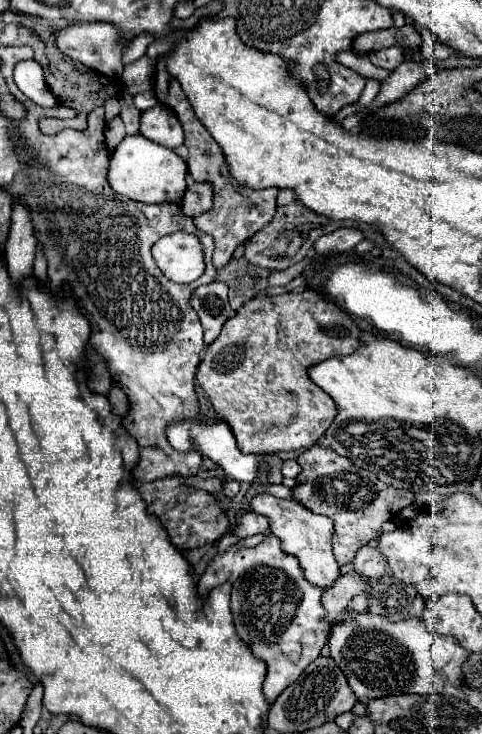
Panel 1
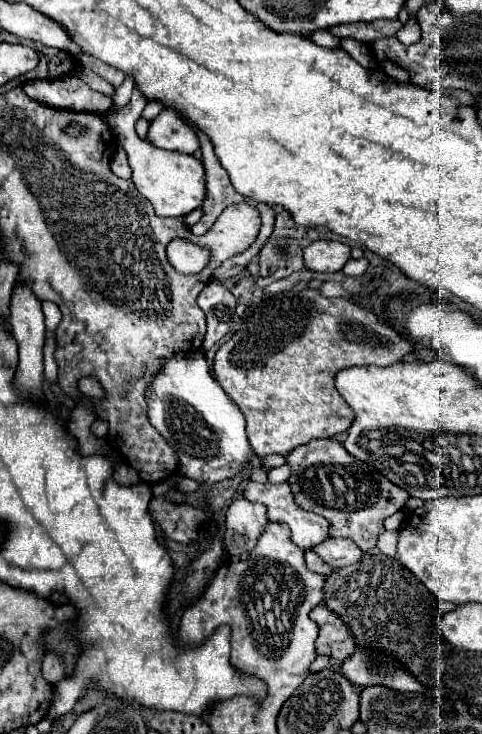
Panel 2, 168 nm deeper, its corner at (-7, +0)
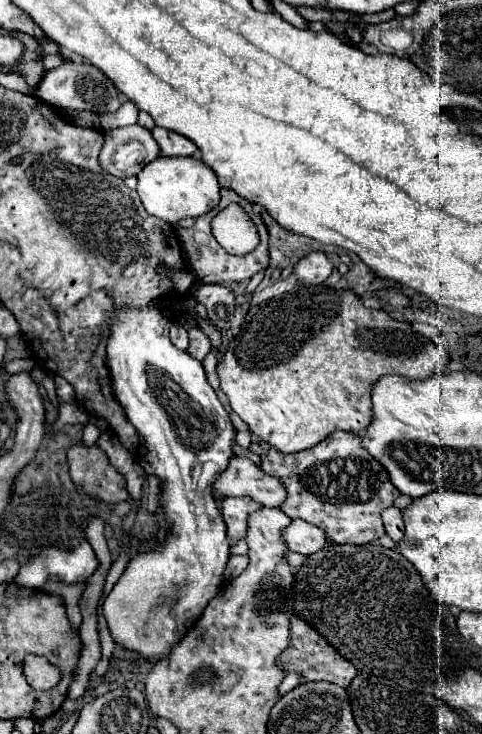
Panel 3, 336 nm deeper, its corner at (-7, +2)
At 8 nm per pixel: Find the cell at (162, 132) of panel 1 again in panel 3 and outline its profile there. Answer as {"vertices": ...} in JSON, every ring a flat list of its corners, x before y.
{"vertices":[[154,127,152,129,152,135,158,141,164,157,178,157,178,155,188,157,188,155,194,155,196,153,194,143,190,139,174,133,174,131,166,131,162,127]]}

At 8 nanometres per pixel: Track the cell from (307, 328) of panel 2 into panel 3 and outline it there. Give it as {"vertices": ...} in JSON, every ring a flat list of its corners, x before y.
{"vertices":[[294,287,286,295,274,297,270,301,264,301,264,303,256,305,256,307,250,307,250,311,248,311,248,315,244,319,244,325,240,327,240,333,234,337,234,343,230,343,230,347,226,349,226,353,222,355,222,359,218,363,218,377,220,377,220,389,228,397,230,407,240,415,240,419,250,427,250,431,254,435,258,435,260,439,264,439,266,443,270,443,278,451,296,453,296,451,310,449,310,447,318,445,318,441,326,439,336,429,356,431,356,433,364,431,374,419,370,393,372,393,374,383,382,375,402,375,406,379,422,381,422,379,428,379,430,375,438,375,438,373,446,371,446,367,448,367,448,353,440,345,436,345,428,337,424,337,418,331,414,331,410,323,396,321,382,309,364,307,360,297,354,291,350,291,350,289,330,289,330,287]]}

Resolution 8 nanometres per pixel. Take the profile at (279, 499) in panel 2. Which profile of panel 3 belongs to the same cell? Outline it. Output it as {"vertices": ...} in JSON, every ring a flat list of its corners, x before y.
{"vertices":[[232,457,226,471,218,475,212,487,226,497,252,497,266,507,280,507,286,499,286,489,282,483,266,475,246,457]]}

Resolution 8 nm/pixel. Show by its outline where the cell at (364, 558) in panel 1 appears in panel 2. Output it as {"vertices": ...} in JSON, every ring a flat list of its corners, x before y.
{"vertices":[[326,539,324,543,316,545,314,551,330,565,330,567,346,567,358,563,364,555,372,555,372,551,362,551,350,539]]}

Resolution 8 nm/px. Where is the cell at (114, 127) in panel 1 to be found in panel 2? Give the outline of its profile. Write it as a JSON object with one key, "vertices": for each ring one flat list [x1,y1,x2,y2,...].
{"vertices":[[128,75,124,79,124,83,116,89,116,95,112,97,114,99,114,109,122,109,122,107,128,105,130,95,132,95,132,89,134,89,134,79]]}

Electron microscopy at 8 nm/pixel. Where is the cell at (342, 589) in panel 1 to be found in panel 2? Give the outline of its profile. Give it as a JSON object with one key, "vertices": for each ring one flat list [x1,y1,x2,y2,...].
{"vertices":[[326,605,314,607,310,617,320,627,320,635,316,639,316,651,318,655,328,653,332,657,330,665,336,669,348,655,354,653,354,637,350,629,346,629,342,617,338,617,338,613,330,613]]}

